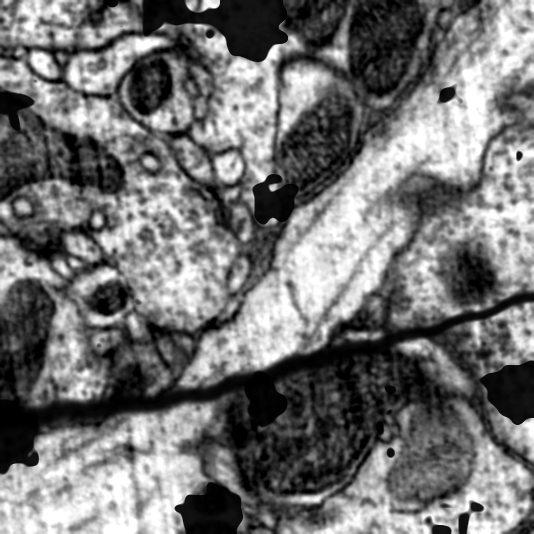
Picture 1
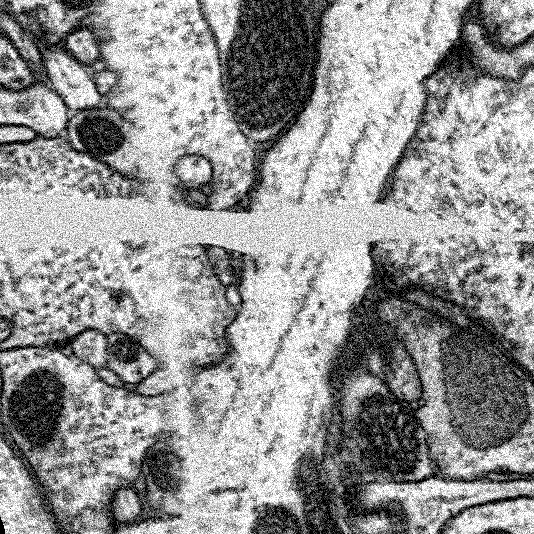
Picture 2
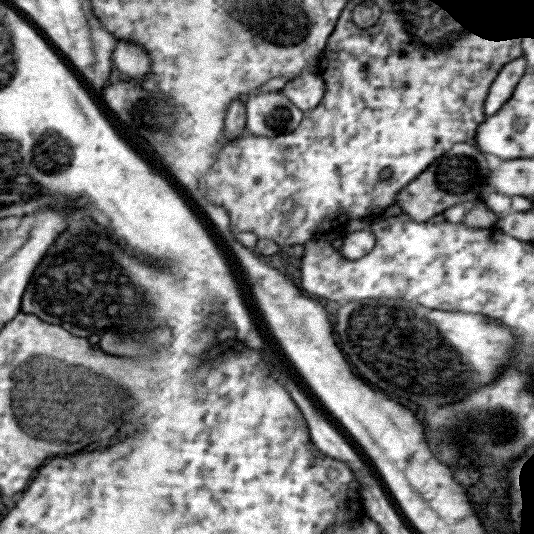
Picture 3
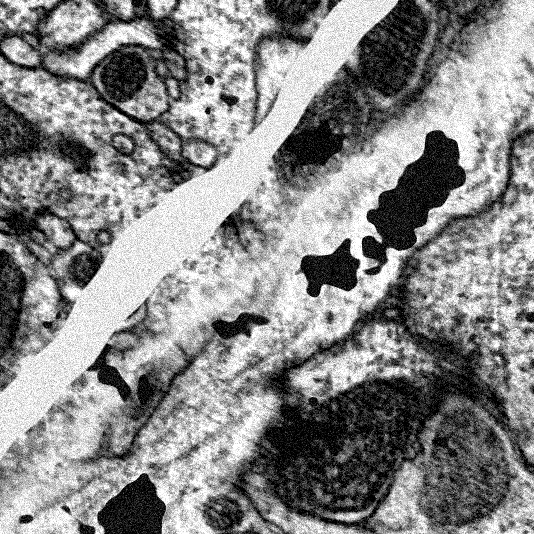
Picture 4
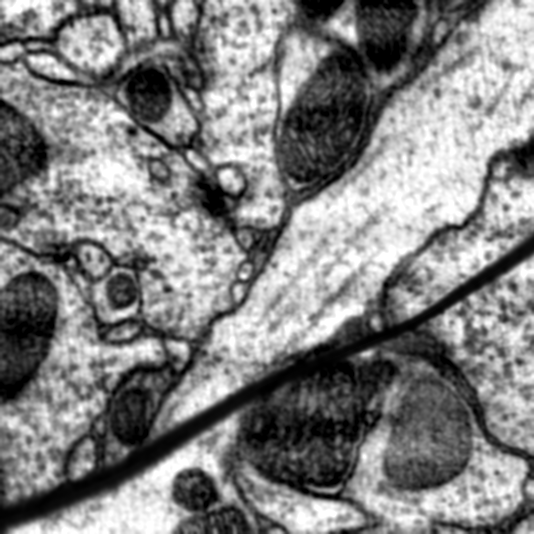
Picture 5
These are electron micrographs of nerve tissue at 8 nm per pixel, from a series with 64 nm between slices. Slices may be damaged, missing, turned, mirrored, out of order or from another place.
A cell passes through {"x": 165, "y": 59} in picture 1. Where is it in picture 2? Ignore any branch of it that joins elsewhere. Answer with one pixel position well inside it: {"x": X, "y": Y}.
{"x": 100, "y": 132}

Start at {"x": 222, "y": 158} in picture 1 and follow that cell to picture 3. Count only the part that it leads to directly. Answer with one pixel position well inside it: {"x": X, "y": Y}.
{"x": 354, "y": 246}

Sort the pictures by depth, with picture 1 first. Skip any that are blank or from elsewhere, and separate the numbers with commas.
1, 4, 5, 3, 2

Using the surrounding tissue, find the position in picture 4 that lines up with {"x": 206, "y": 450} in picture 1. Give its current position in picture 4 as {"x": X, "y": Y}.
{"x": 224, "y": 466}

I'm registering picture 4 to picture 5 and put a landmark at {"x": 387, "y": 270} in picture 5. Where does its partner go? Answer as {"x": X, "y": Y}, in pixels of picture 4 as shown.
{"x": 401, "y": 263}

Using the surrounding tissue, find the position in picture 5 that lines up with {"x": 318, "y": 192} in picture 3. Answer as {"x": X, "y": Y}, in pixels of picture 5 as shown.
{"x": 184, "y": 233}

